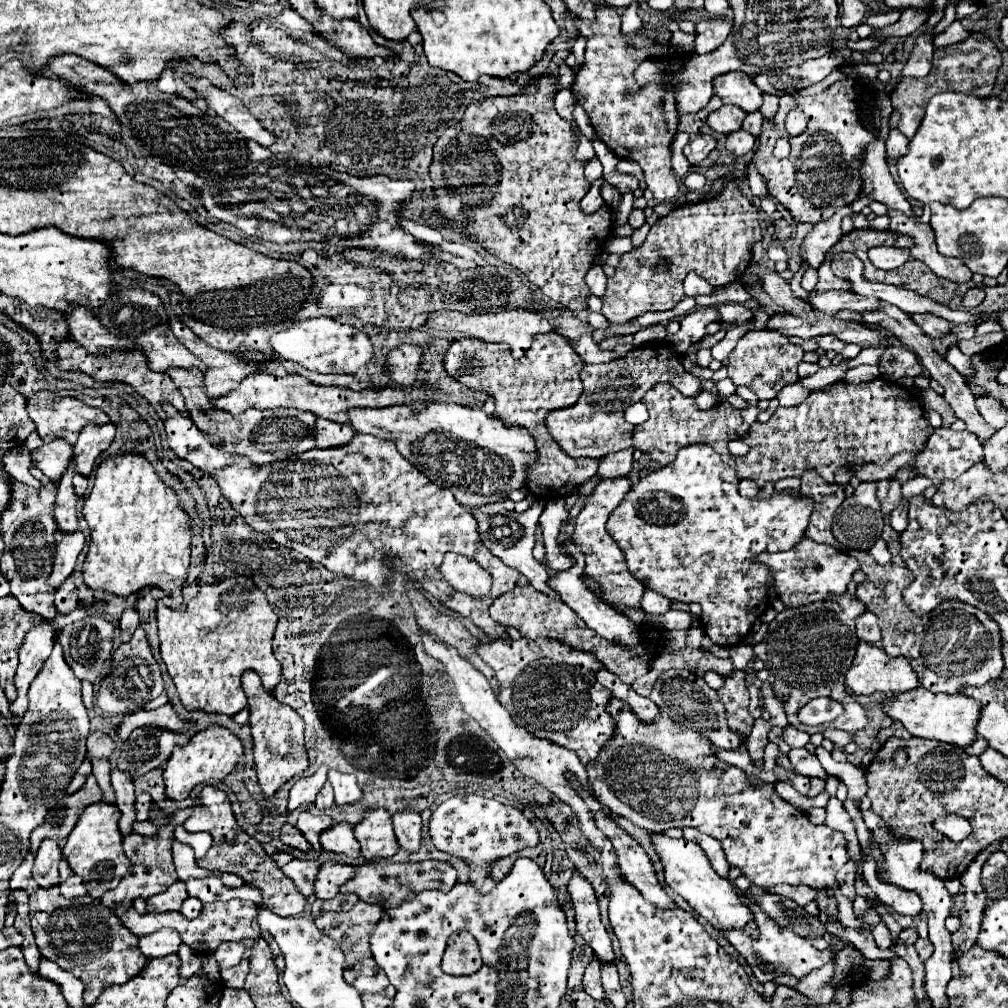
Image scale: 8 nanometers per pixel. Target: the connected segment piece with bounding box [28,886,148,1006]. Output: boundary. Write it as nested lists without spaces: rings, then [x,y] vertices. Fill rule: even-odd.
[[[50,886],[50,888],[38,888],[30,896],[28,904],[30,904],[32,932],[36,936],[36,944],[42,956],[56,962],[66,972],[72,972],[90,988],[90,996],[84,996],[84,1002],[88,1006],[96,1002],[96,996],[100,996],[100,988],[104,988],[104,984],[124,984],[148,962],[148,958],[144,958],[142,952],[138,950],[136,936],[128,928],[124,928],[120,918],[114,912],[108,912],[108,908],[100,904],[100,900],[94,900],[90,896],[66,900],[60,896],[58,888]],[[118,946],[120,956],[102,956],[110,954],[110,948]]]

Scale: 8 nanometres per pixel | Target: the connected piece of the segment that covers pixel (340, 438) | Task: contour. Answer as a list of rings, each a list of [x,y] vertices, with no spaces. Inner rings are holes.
[[[318,418],[316,420],[316,446],[318,448],[330,448],[332,444],[348,444],[348,440],[352,438],[352,426],[348,424],[336,424],[332,420],[324,420]]]

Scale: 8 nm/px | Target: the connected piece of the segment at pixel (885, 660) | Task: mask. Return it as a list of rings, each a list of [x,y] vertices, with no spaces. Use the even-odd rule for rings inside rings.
[[[860,642],[856,648],[856,658],[850,666],[850,670],[846,672],[846,686],[854,692],[854,694],[862,694],[862,696],[872,696],[874,692],[882,692],[882,694],[902,694],[902,692],[910,692],[920,688],[920,678],[914,672],[910,660],[906,660],[904,656],[896,656],[890,658],[882,648],[868,644],[868,642]]]

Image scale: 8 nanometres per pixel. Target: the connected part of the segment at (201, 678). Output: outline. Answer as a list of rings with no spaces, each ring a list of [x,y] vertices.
[[[228,576],[216,584],[202,584],[196,598],[188,602],[184,610],[172,610],[162,600],[156,608],[158,618],[158,638],[160,654],[166,668],[178,688],[180,700],[188,710],[206,710],[234,716],[246,706],[246,696],[240,686],[240,676],[244,670],[254,670],[262,678],[266,690],[272,690],[282,676],[282,666],[272,654],[272,636],[278,622],[274,606],[266,600],[266,594],[254,584],[250,576]]]

